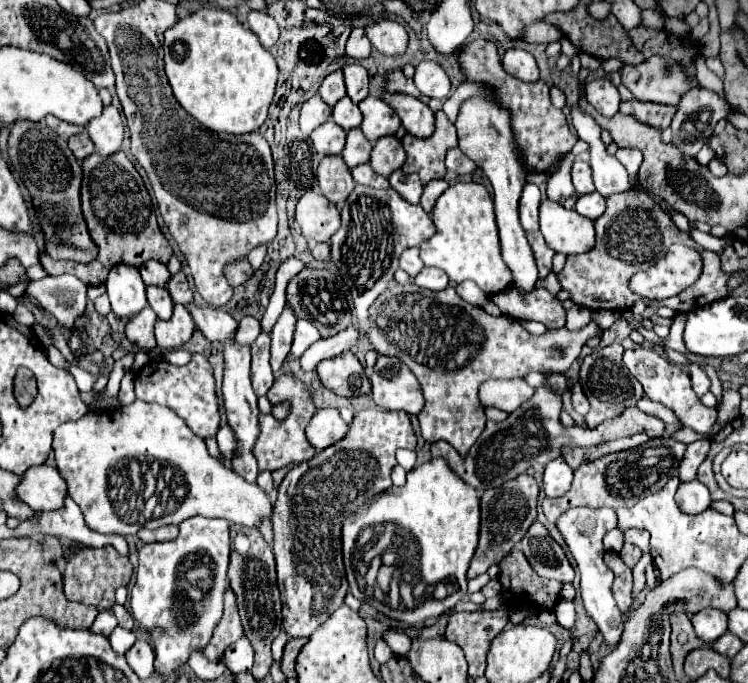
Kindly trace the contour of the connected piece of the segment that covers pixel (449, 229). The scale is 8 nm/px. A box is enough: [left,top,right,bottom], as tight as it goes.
[419,181,511,293]

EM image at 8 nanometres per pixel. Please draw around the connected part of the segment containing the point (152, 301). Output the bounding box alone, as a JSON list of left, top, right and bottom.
[147,287,173,319]

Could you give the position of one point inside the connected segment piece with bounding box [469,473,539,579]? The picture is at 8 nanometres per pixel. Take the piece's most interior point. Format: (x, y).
(507, 512)

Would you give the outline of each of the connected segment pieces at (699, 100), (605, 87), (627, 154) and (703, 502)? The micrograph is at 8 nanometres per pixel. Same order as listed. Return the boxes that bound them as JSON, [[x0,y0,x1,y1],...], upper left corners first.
[[673,87,729,157],[585,79,619,117],[617,149,641,175],[675,479,711,515]]

